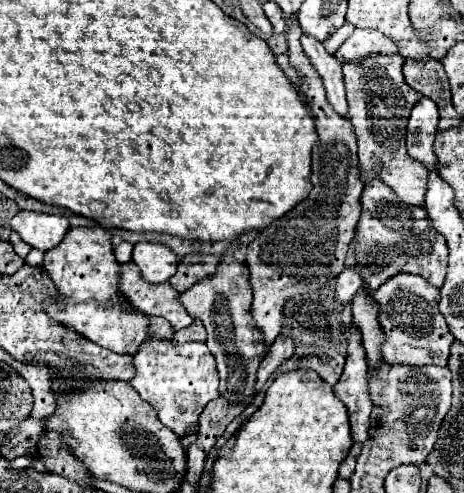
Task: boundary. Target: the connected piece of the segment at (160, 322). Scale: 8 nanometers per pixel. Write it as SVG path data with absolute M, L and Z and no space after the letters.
M150 318L152 324L150 324L150 330L148 330L148 336L160 336L160 338L172 338L174 330L172 326L164 320L164 318Z

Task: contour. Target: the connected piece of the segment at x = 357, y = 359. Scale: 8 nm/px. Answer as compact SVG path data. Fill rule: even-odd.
M356 326L346 328L348 338L348 358L342 378L334 386L334 394L348 408L352 440L362 444L368 436L368 418L372 412L372 402L368 400L368 362L362 346L362 336Z

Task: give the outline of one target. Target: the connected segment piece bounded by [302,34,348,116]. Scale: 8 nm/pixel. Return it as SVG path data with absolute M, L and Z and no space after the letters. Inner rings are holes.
M302 34L302 48L306 52L306 56L312 60L314 68L320 72L326 92L328 92L328 102L332 104L332 108L346 116L348 112L348 104L344 100L344 82L342 82L342 64L330 56L322 44L316 44L316 40L312 40L310 36Z

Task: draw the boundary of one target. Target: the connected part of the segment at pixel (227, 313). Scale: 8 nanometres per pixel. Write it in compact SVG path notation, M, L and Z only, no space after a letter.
M236 244L226 248L224 254L220 256L216 272L200 280L198 284L190 286L184 294L180 294L180 302L184 304L184 308L194 318L198 318L208 332L206 346L218 362L220 392L232 404L254 398L256 370L268 352L264 334L256 326L252 312L250 312L250 306L252 306L250 270L246 266L246 260L236 256L236 250L238 250Z

